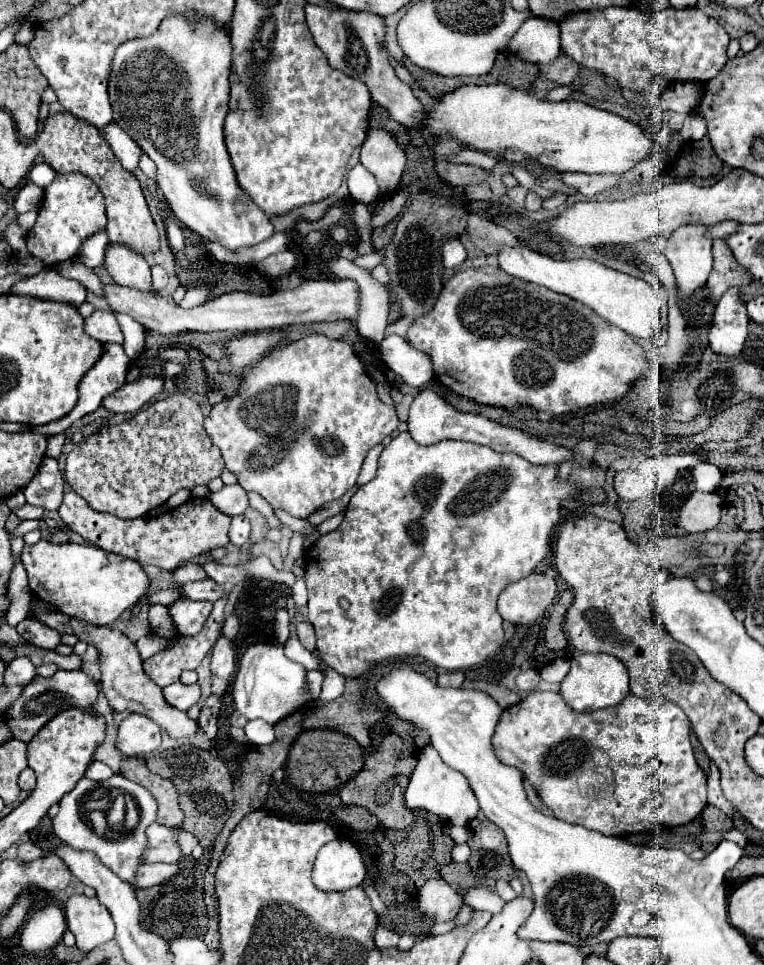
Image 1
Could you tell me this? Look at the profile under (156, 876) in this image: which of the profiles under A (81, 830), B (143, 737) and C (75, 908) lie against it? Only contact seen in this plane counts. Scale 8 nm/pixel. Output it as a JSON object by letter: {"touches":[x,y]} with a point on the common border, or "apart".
{"A":{"touches":[135,873]},"B":"apart","C":"apart"}

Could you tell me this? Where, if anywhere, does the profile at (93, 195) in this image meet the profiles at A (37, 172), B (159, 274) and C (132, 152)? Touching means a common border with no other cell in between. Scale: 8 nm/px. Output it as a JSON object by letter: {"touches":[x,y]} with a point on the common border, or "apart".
{"A":{"touches":[51,182]},"B":"apart","C":"apart"}

